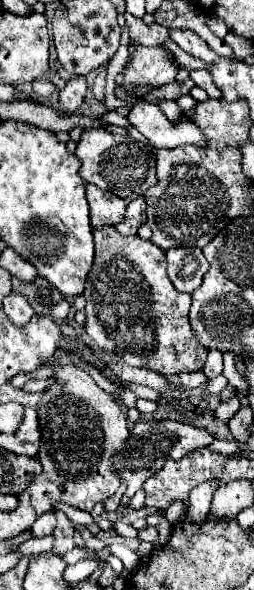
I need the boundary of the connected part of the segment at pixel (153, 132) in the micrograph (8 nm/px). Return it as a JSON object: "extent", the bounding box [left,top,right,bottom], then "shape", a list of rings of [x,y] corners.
{"extent":[129,103,205,149],"shape":[[[137,103],[129,115],[129,125],[147,137],[155,149],[179,147],[179,145],[205,145],[203,133],[189,121],[171,123],[163,111],[153,103]]]}

